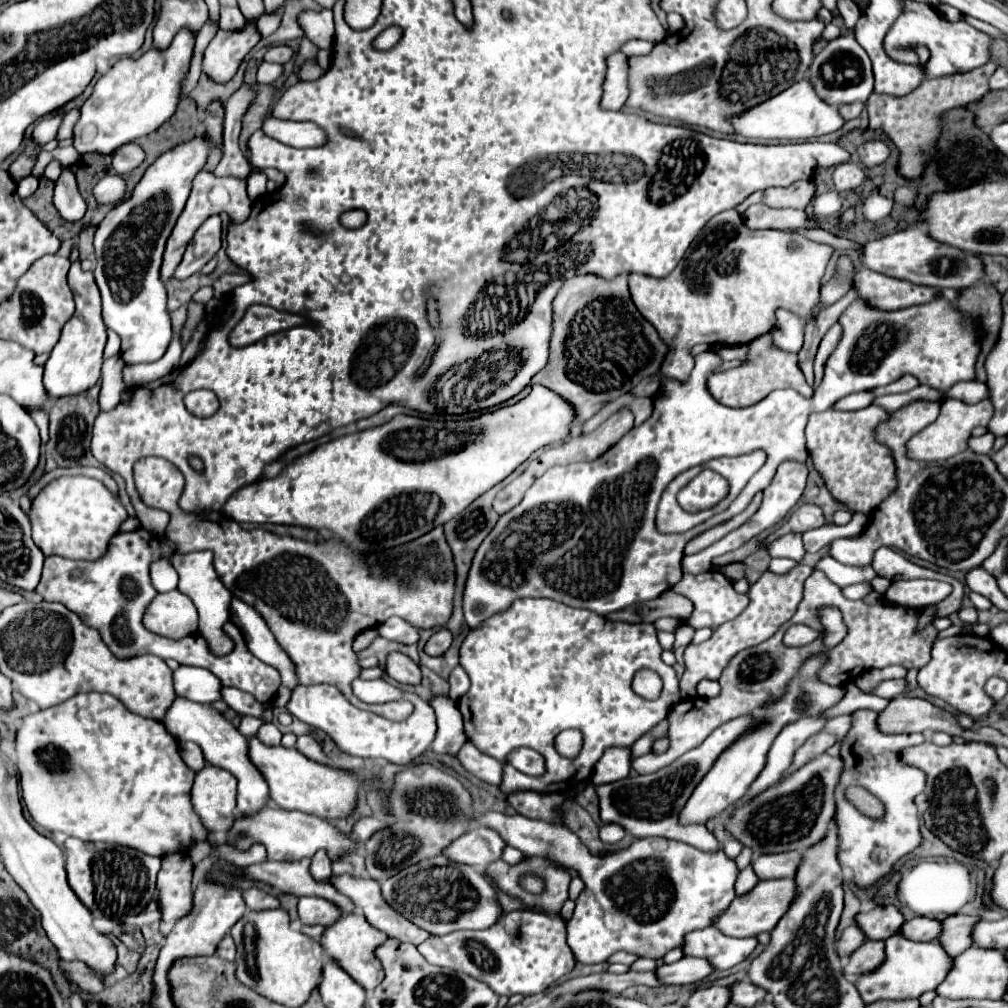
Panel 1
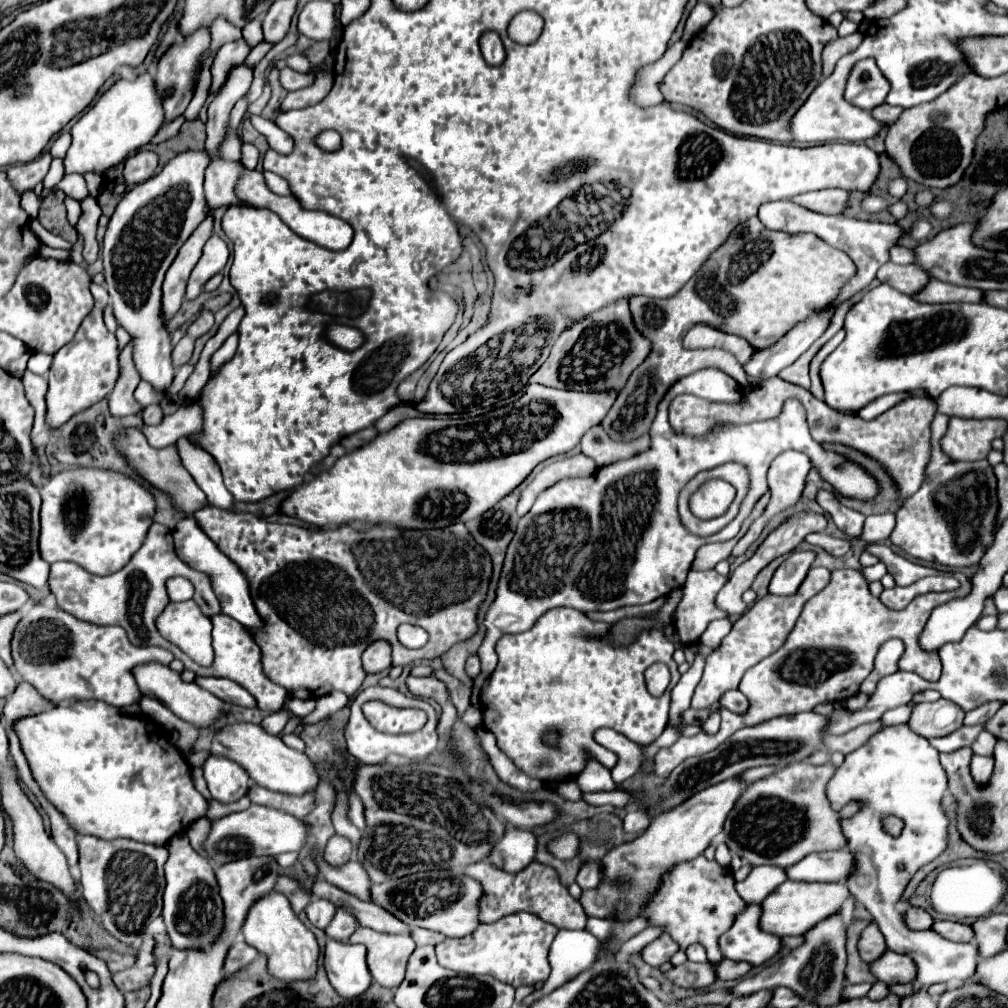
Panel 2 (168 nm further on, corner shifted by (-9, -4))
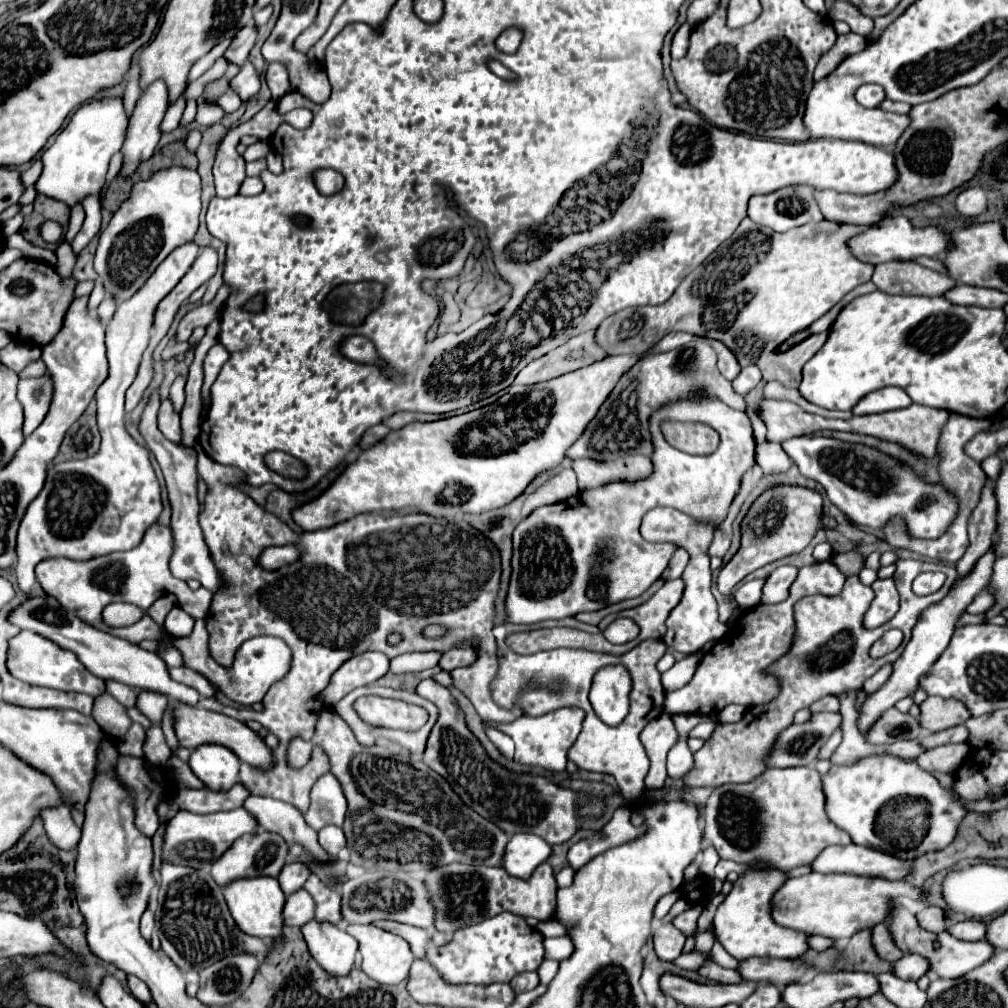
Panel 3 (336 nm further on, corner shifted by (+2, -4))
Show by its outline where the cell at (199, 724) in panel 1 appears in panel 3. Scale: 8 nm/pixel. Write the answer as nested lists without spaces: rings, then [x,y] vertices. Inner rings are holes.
[[[29,596],[27,600],[23,600],[23,604],[19,604],[17,608],[13,608],[9,612],[9,622],[19,626],[21,630],[31,630],[39,636],[45,636],[47,640],[55,642],[57,646],[61,646],[65,650],[71,650],[89,672],[93,672],[95,676],[99,676],[103,680],[113,678],[113,680],[119,680],[123,684],[139,688],[139,690],[161,692],[161,694],[169,696],[169,700],[177,700],[177,702],[185,702],[185,704],[199,702],[197,690],[171,680],[165,662],[155,652],[147,652],[125,638],[113,636],[105,630],[99,630],[99,628],[83,622],[73,612],[67,612],[53,596]]]

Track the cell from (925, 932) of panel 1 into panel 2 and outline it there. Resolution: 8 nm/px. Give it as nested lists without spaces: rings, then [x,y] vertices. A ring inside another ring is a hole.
[[[948,920],[934,922],[932,930],[938,932],[940,936],[946,936],[946,940],[952,940],[952,942],[970,942],[972,936],[974,936],[974,932],[972,932],[972,928],[968,924],[948,922]]]

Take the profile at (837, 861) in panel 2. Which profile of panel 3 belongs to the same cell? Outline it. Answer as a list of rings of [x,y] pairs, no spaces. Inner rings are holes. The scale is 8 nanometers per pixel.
[[[859,844],[829,846],[813,860],[811,866],[815,872],[823,874],[843,872],[859,876],[879,876],[887,880],[901,880],[911,874],[909,860]]]

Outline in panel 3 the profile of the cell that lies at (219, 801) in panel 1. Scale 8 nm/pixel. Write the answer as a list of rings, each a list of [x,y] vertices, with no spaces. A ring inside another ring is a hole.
[[[203,744],[189,756],[189,766],[209,790],[229,790],[239,780],[239,758],[221,744]]]

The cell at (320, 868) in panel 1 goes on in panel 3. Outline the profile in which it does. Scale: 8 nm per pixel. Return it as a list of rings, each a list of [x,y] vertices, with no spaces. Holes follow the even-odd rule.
[[[325,826],[319,830],[319,844],[329,856],[335,858],[337,852],[345,846],[345,834],[339,826]]]

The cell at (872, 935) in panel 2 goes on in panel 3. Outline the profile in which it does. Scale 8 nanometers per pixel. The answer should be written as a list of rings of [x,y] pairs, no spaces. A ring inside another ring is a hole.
[[[877,924],[873,928],[873,946],[875,946],[877,954],[883,960],[889,960],[889,962],[895,962],[901,956],[905,956],[905,952],[901,952],[897,948],[895,940],[891,940],[891,932],[889,932],[889,926],[887,924]]]

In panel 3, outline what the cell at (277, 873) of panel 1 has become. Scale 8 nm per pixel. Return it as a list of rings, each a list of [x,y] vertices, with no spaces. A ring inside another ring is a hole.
[[[375,922],[379,928],[383,930],[389,930],[401,938],[405,938],[415,954],[415,958],[425,958],[425,950],[427,950],[427,944],[431,942],[431,934],[427,930],[421,930],[421,928],[413,928],[413,926],[405,926],[405,924],[397,924],[397,922]]]

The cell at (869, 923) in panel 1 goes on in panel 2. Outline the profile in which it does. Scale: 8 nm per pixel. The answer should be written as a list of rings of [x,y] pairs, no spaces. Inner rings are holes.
[[[908,908],[904,912],[904,922],[912,930],[928,930],[932,926],[930,914],[926,910],[922,910],[922,908]]]

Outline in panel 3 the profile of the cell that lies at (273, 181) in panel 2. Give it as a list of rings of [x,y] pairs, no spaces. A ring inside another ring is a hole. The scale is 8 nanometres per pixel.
[[[245,178],[241,188],[239,188],[239,194],[243,194],[243,196],[255,196],[255,194],[261,194],[261,192],[263,192],[261,178]]]

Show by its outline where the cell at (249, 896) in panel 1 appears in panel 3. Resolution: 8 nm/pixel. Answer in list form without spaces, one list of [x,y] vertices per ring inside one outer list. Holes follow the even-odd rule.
[[[289,862],[289,864],[285,864],[285,868],[279,874],[279,884],[281,884],[283,892],[289,896],[293,890],[299,890],[305,884],[309,874],[311,874],[311,870],[303,862]]]

